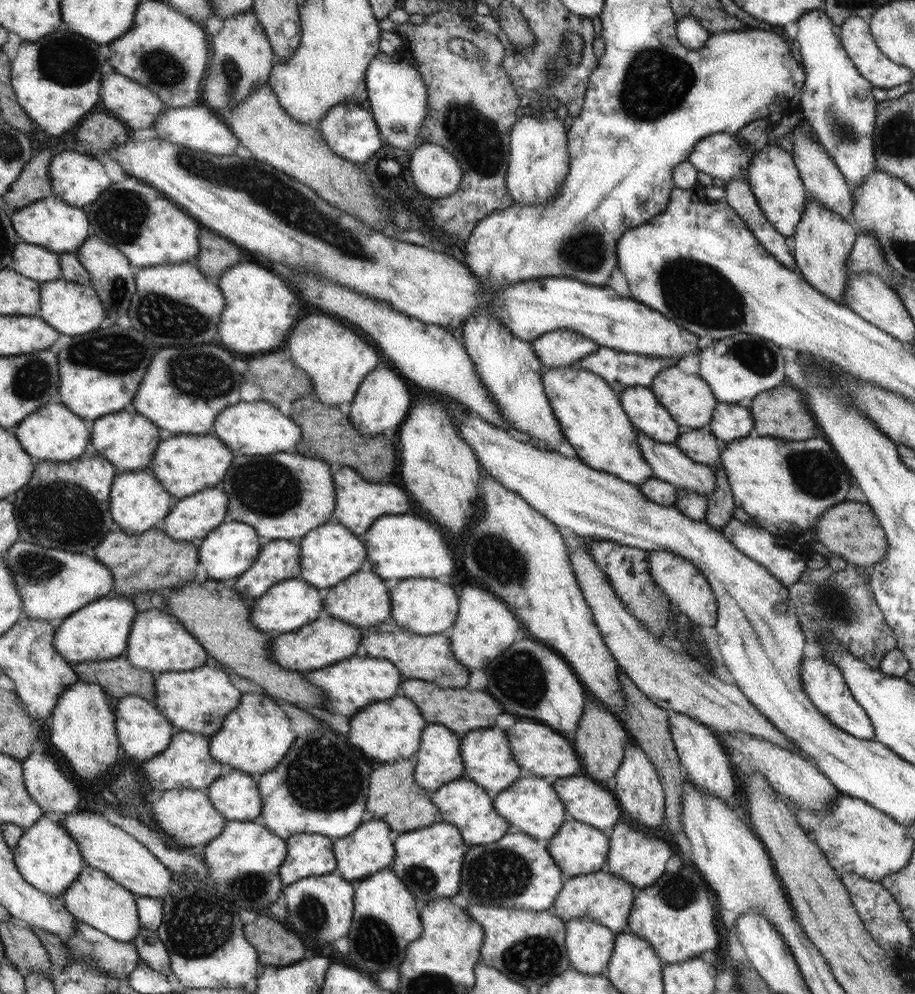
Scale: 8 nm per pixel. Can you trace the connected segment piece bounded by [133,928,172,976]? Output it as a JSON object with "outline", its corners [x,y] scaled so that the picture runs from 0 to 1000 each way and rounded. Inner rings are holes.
{"outline":[[[155,934],[145,949],[149,951],[154,968],[170,978],[177,978],[179,982],[188,982],[184,956],[170,938]]]}

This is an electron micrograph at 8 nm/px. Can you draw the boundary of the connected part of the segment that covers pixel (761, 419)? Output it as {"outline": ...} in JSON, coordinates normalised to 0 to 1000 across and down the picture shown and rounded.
{"outline":[[[856,388],[846,390],[844,393],[835,394],[826,398],[817,410],[824,420],[825,431],[823,436],[828,439],[851,440],[857,443],[883,443],[890,440],[890,431],[892,431],[892,422],[887,421],[886,412],[883,412],[879,398],[863,390]]]}

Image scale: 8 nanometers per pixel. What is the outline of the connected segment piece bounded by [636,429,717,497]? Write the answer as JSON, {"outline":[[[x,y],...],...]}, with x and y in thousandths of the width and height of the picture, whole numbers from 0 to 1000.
{"outline":[[[695,432],[697,446],[704,462],[716,475],[716,481],[726,483],[741,493],[760,495],[776,500],[784,491],[784,477],[781,469],[765,467],[756,463],[738,446],[726,447],[706,439]]]}

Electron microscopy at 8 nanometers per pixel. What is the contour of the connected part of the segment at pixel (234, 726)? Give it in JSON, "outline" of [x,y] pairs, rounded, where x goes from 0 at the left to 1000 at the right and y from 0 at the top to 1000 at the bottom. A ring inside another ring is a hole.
{"outline":[[[266,698],[261,710],[247,720],[243,734],[231,742],[231,761],[248,774],[264,776],[275,782],[289,780],[304,772],[325,744],[317,732],[317,723],[295,700]]]}

